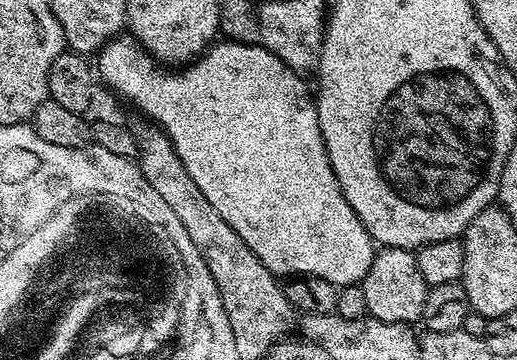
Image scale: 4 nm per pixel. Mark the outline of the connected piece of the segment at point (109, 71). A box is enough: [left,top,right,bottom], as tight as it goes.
[98,35,374,287]

